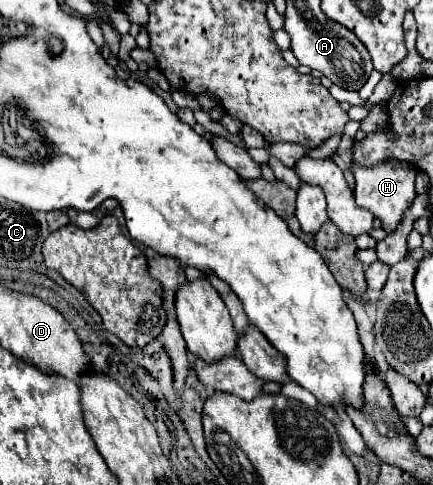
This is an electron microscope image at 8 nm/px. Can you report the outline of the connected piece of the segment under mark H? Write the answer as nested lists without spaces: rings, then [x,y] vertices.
[[[395,159],[383,161],[375,167],[361,167],[361,165],[353,163],[353,175],[357,181],[357,187],[355,187],[357,205],[371,211],[383,223],[385,231],[393,233],[397,229],[397,225],[403,221],[405,211],[413,205],[413,199],[417,197],[417,193],[415,193],[415,177],[417,177],[415,167],[409,163],[399,163]]]

